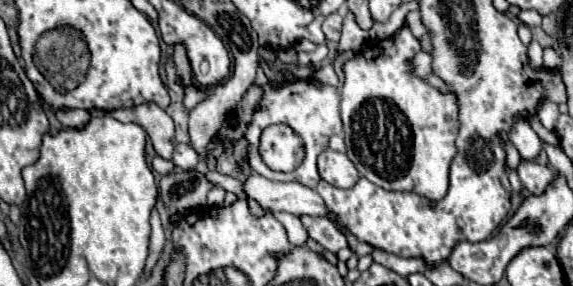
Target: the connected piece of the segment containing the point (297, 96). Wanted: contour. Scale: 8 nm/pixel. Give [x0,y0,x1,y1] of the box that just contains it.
[246,80,342,188]

